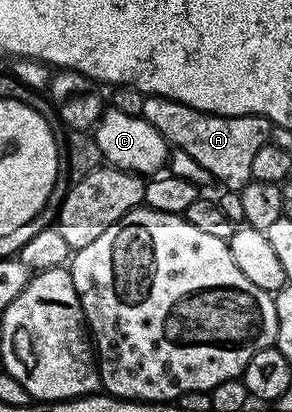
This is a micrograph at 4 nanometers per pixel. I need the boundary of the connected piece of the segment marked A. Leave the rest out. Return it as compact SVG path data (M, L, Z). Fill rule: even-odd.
M157 95L145 98L140 118L154 125L154 129L158 129L161 137L175 150L190 153L190 157L194 157L194 161L198 161L198 165L202 165L202 169L206 169L206 173L210 173L217 184L221 183L219 185L221 188L229 191L241 191L252 182L254 156L258 154L258 149L262 149L262 145L270 142L274 126L269 119L261 115L210 115L206 111L195 111L193 107L185 103L163 99Z

